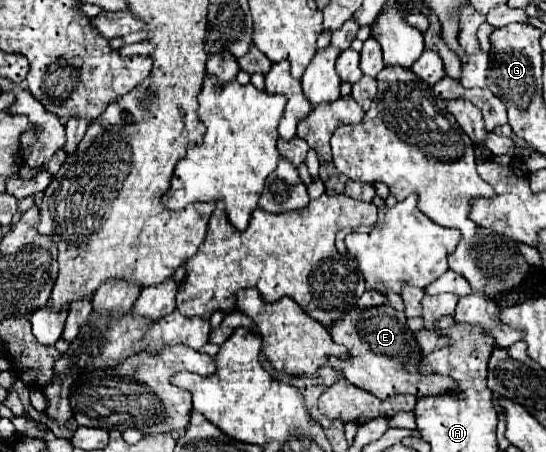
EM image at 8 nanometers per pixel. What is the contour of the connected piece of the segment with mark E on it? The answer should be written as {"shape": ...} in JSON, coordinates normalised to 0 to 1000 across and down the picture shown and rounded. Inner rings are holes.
{"shape":[[[714,673],[689,677],[689,681],[648,681],[645,690],[630,695],[601,726],[608,752],[626,761],[637,774],[637,796],[604,792],[608,810],[630,827],[637,845],[670,867],[707,885],[722,872],[758,872],[758,876],[799,876],[806,867],[824,867],[832,854],[824,836],[802,827],[766,827],[762,810],[769,810],[769,770],[758,752],[755,730],[744,717],[740,690],[722,686]]]}

